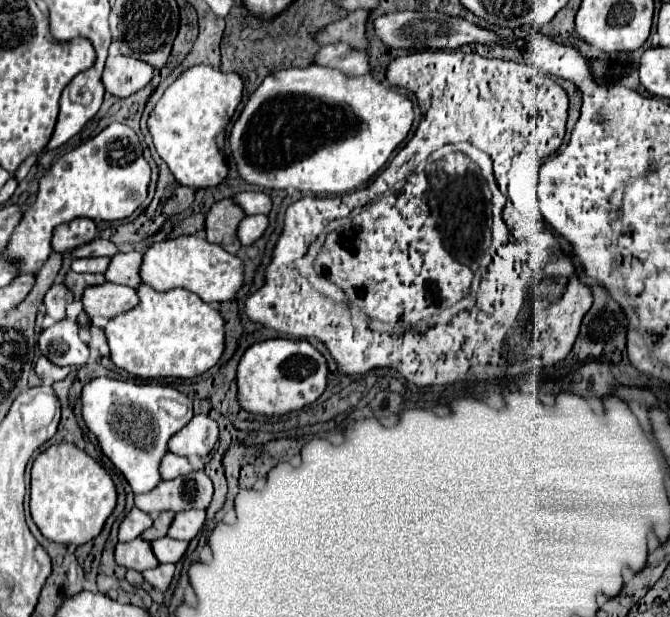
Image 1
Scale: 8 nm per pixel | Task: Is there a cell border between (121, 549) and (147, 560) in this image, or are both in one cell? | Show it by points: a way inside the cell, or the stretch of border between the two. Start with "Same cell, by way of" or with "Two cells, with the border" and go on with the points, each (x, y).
Same cell, by way of (141, 549)

